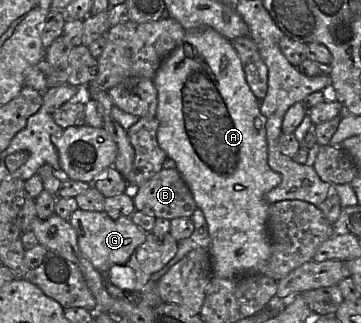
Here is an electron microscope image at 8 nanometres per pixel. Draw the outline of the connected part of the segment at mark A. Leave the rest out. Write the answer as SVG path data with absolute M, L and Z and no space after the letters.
M210 27L187 31L183 41L162 62L153 80L158 99L157 141L167 157L175 161L197 207L204 213L211 238L208 251L213 277L231 278L260 272L271 255L266 229L271 204L266 195L281 183L282 175L268 165L266 117L260 111L260 100L247 84L232 41Z

